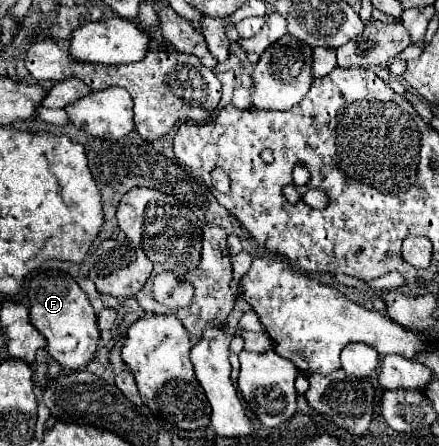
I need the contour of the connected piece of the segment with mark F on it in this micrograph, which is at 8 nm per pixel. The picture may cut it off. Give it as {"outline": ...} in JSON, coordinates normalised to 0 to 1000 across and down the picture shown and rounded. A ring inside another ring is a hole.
{"outline":[[[103,608],[71,626],[62,661],[71,675],[71,724],[107,760],[107,791],[153,832],[194,827],[216,800],[230,747],[221,733],[221,706],[175,630],[139,608]]]}

